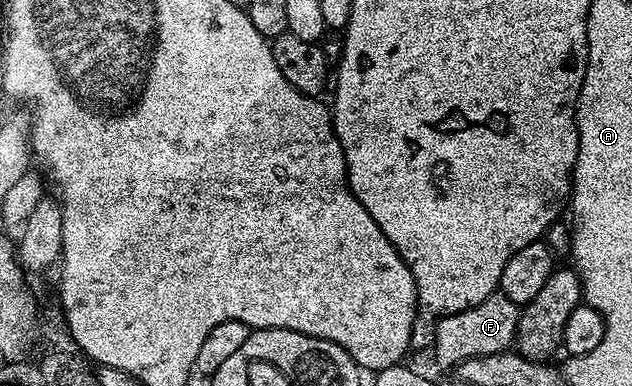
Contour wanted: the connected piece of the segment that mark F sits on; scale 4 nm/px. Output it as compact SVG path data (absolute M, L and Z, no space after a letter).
M496 291L477 306L457 314L442 316L436 322L436 339L431 348L438 365L453 369L471 357L497 355L499 352L510 350L516 342L520 312L518 304Z

